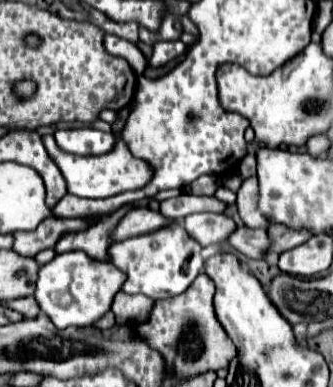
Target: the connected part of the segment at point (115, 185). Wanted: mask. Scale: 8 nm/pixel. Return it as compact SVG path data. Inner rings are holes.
M42 136L44 146L48 150L48 156L54 160L54 164L60 168L66 188L70 194L80 196L80 198L110 198L128 190L138 190L150 180L150 166L142 164L142 160L134 158L128 150L128 146L123 140L118 139L114 148L108 154L102 156L76 156L76 154L66 154L60 150L54 142L52 136Z

